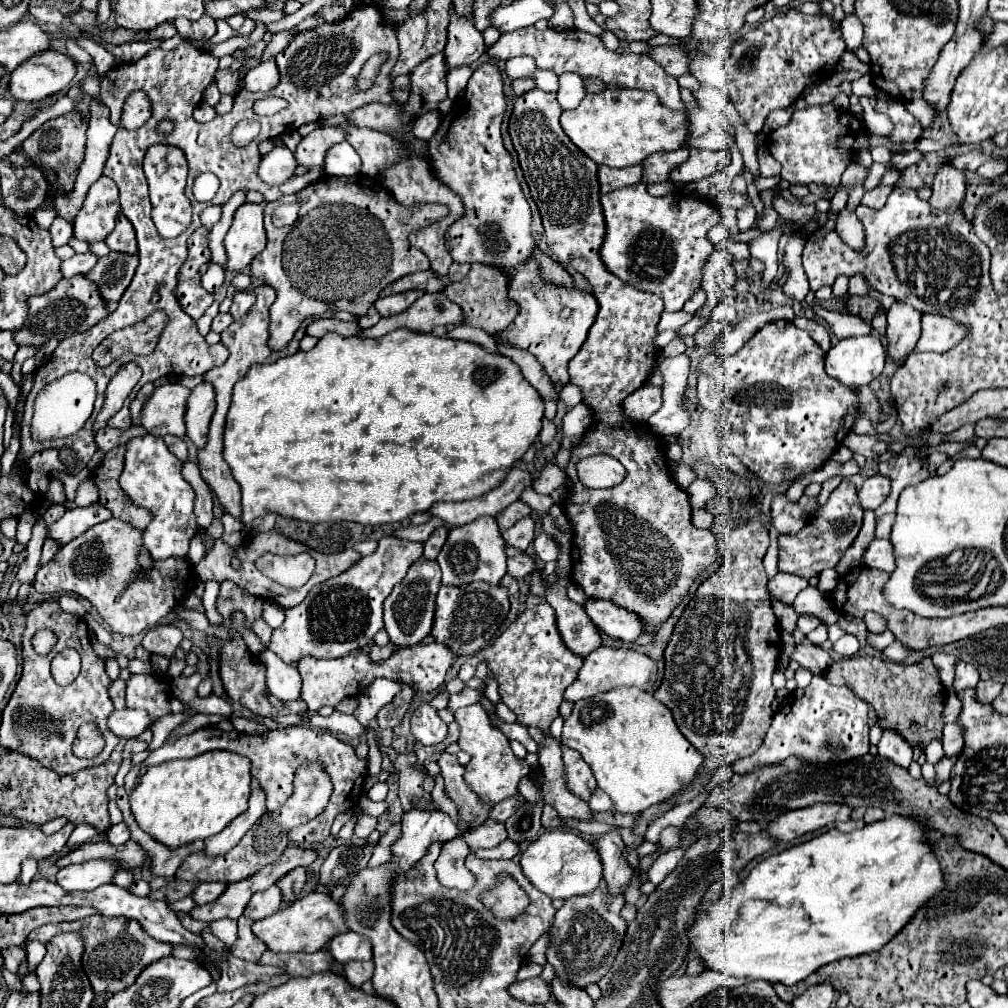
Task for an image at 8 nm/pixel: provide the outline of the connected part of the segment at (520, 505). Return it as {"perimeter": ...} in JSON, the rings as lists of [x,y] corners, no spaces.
{"perimeter":[[[515,501],[515,503],[511,503],[503,513],[499,513],[499,517],[495,517],[495,519],[497,519],[499,529],[509,529],[509,527],[515,525],[519,519],[523,519],[525,515],[531,515],[531,513],[533,513],[531,507],[527,507],[523,501]]]}

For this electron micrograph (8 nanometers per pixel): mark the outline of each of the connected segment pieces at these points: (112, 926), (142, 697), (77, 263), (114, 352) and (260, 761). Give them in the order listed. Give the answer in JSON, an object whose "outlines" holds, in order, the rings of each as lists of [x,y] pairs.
{"outlines":[[[[91,915],[81,919],[79,925],[83,937],[85,937],[85,953],[83,953],[83,969],[93,985],[95,993],[111,991],[117,993],[129,985],[133,985],[135,977],[141,973],[143,967],[149,963],[171,955],[171,945],[155,941],[153,937],[147,937],[143,927],[137,921],[125,919],[125,917],[103,917],[103,915]]],[[[133,673],[127,681],[127,707],[145,709],[151,719],[159,719],[169,713],[171,683],[153,675]]],[[[85,253],[85,255],[75,255],[67,261],[61,263],[61,273],[65,279],[71,279],[75,275],[81,275],[81,273],[87,273],[89,269],[93,269],[97,263],[97,255],[93,253]]],[[[153,313],[147,321],[139,321],[133,327],[111,333],[93,351],[93,361],[99,367],[107,367],[123,353],[149,355],[159,341],[159,333],[163,333],[163,325],[167,325],[167,317],[163,317],[163,313]]],[[[289,725],[289,727],[273,729],[263,737],[261,735],[245,735],[245,733],[239,733],[239,731],[225,733],[217,727],[205,727],[205,729],[199,729],[195,733],[181,735],[175,741],[163,743],[159,749],[151,751],[151,755],[143,763],[131,767],[131,771],[125,777],[125,789],[129,793],[133,791],[133,783],[135,783],[135,777],[139,775],[141,767],[159,765],[159,763],[171,761],[171,759],[191,759],[191,757],[197,757],[197,755],[207,753],[207,751],[215,751],[215,749],[231,751],[231,753],[245,755],[245,757],[251,759],[251,765],[253,765],[251,773],[261,783],[261,789],[265,791],[267,809],[279,809],[285,803],[285,799],[291,797],[295,769],[299,769],[299,765],[311,765],[311,761],[319,761],[327,769],[327,773],[331,777],[331,783],[333,783],[333,793],[331,793],[331,801],[327,803],[327,809],[323,809],[323,813],[317,819],[313,819],[311,823],[299,825],[299,827],[289,831],[289,841],[293,841],[299,847],[307,847],[307,845],[315,845],[315,843],[325,841],[329,837],[335,815],[357,805],[357,799],[361,797],[363,783],[367,779],[367,761],[357,759],[351,745],[335,739],[329,731],[323,731],[323,729],[317,729],[317,727]]]]}

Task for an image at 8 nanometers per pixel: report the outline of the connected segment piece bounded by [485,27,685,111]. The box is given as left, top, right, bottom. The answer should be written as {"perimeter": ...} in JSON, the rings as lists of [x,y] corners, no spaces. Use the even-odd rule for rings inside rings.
{"perimeter":[[[525,27],[517,31],[503,33],[493,45],[487,47],[485,55],[493,61],[509,61],[517,55],[529,55],[535,59],[539,69],[549,69],[555,75],[563,73],[577,73],[581,77],[599,77],[601,81],[607,81],[607,85],[619,85],[619,87],[637,87],[645,91],[657,93],[663,105],[675,109],[675,111],[685,111],[681,99],[679,99],[679,87],[675,77],[667,75],[659,63],[655,63],[651,57],[645,55],[633,55],[633,53],[615,53],[603,47],[603,41],[595,35],[583,33],[579,29],[571,31],[537,31],[535,27]]]}

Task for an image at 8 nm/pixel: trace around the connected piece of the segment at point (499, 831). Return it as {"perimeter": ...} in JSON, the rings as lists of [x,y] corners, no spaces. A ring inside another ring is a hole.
{"perimeter":[[[487,819],[481,827],[467,831],[463,835],[463,839],[467,841],[467,845],[471,849],[477,849],[477,847],[495,847],[501,841],[505,841],[505,825],[495,821],[495,819]]]}

